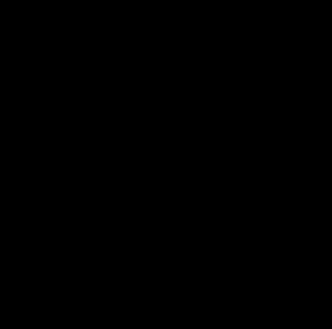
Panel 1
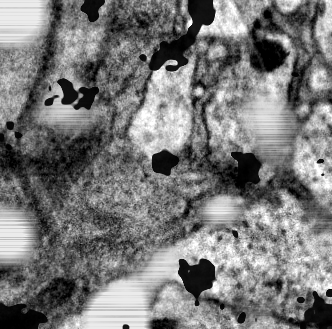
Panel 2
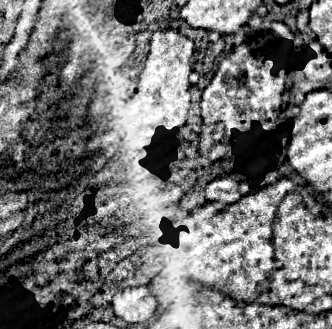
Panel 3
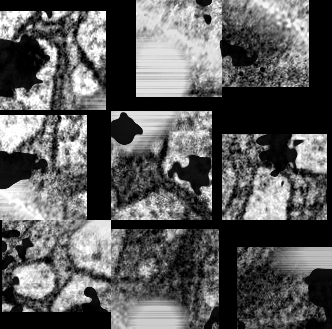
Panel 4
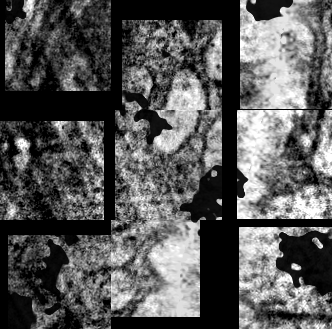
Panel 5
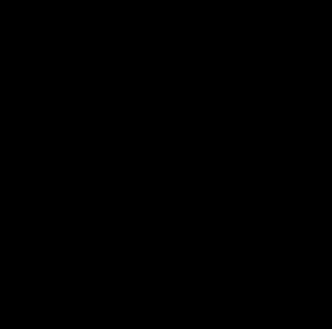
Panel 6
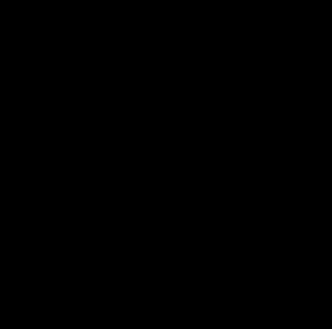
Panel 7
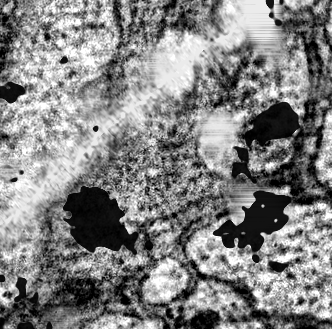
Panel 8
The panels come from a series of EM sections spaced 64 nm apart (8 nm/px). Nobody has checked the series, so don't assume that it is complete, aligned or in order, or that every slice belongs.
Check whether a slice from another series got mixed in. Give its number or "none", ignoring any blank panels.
none

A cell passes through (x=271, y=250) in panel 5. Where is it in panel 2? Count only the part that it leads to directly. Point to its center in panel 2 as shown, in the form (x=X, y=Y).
(x=275, y=257)

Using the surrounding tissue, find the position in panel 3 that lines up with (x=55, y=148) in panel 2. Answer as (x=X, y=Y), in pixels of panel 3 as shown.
(x=60, y=161)

